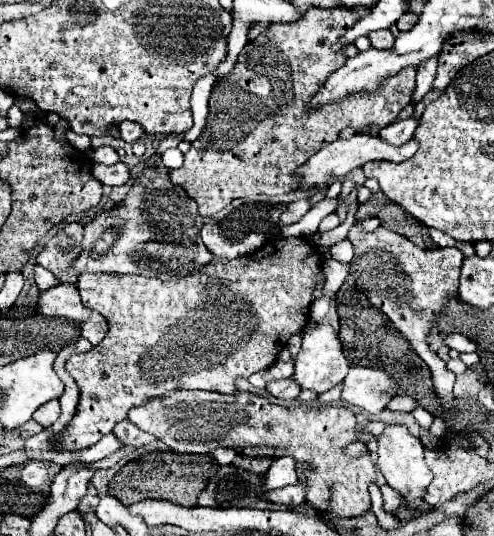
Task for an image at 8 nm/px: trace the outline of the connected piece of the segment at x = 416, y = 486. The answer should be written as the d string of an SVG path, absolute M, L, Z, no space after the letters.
M388 424L384 432L378 436L378 458L376 458L376 468L384 474L386 482L402 492L402 496L412 504L418 506L424 496L424 488L432 482L432 472L426 466L424 460L424 446L418 438L414 438L404 424Z

